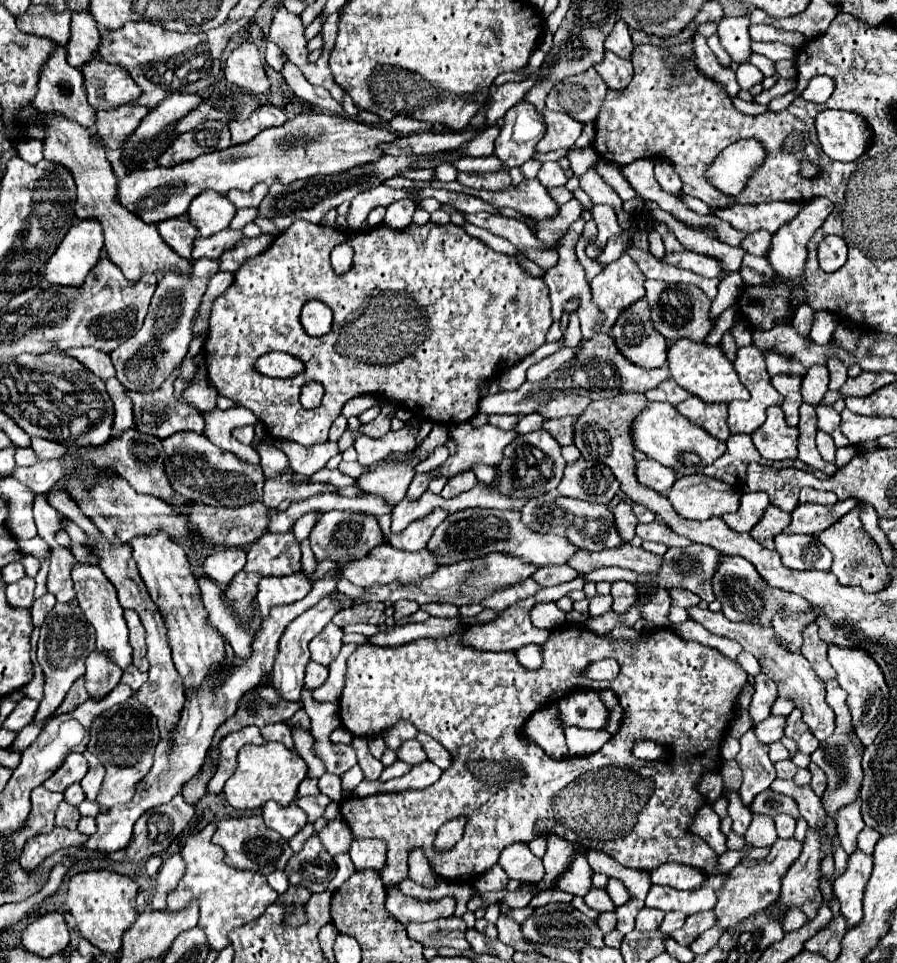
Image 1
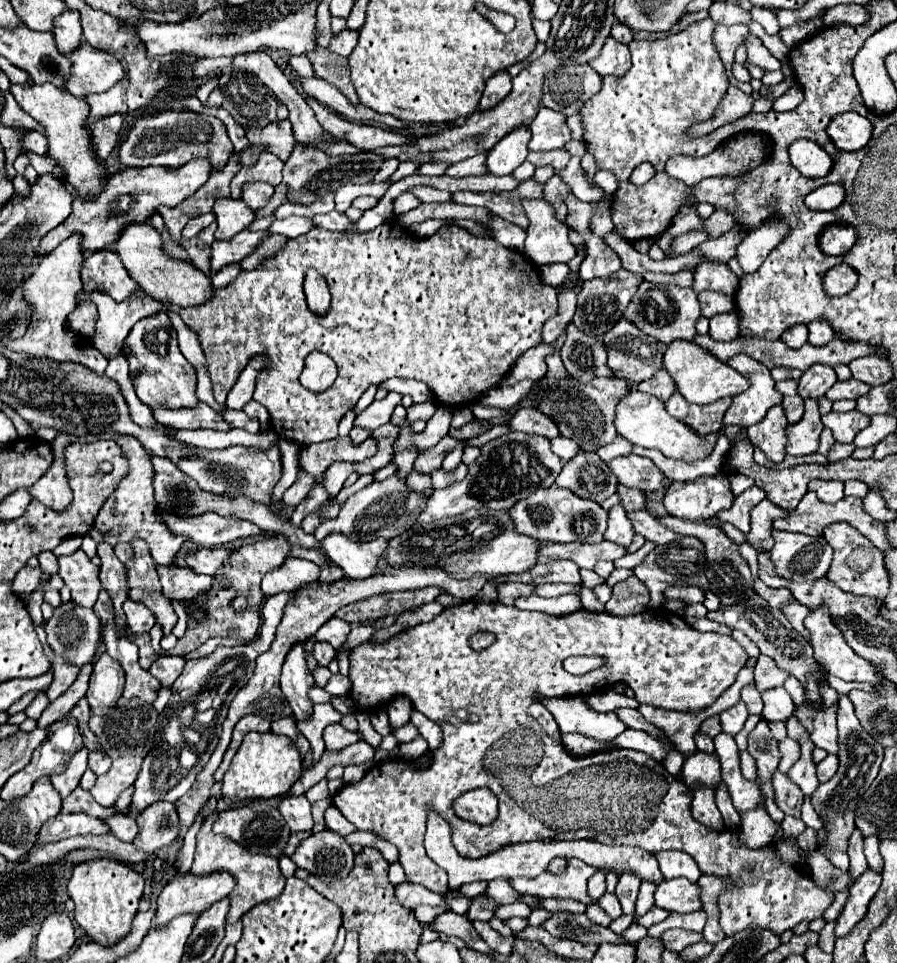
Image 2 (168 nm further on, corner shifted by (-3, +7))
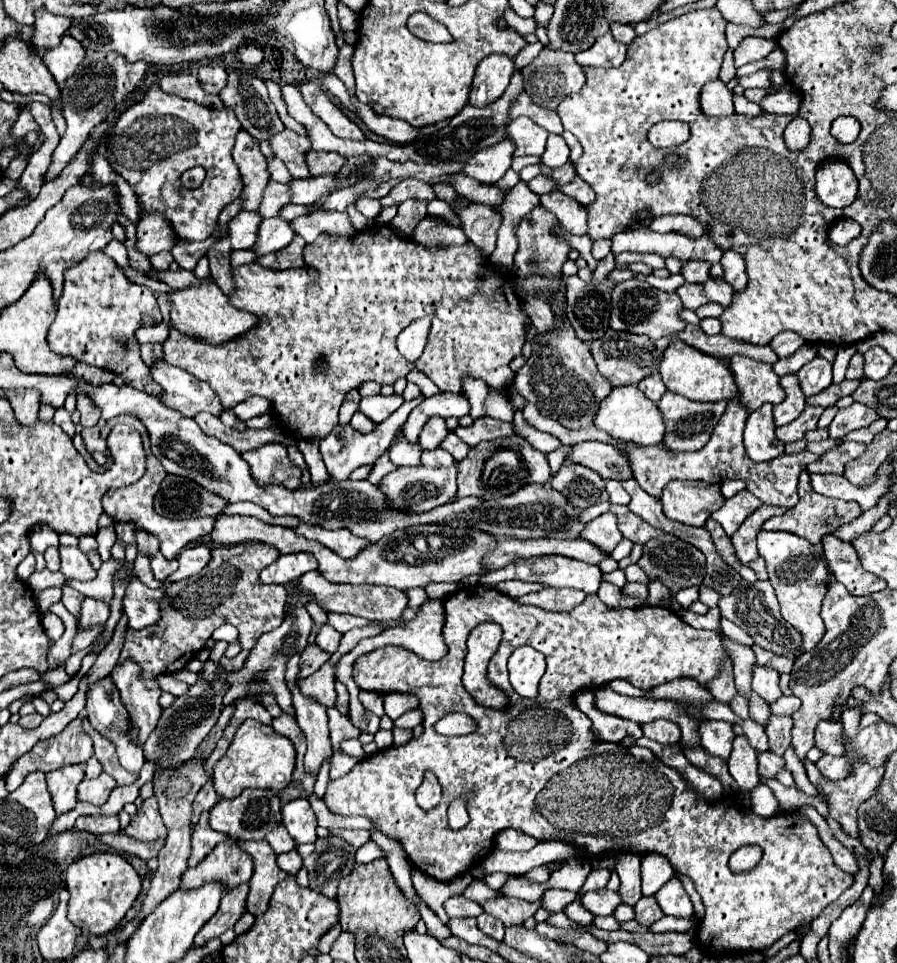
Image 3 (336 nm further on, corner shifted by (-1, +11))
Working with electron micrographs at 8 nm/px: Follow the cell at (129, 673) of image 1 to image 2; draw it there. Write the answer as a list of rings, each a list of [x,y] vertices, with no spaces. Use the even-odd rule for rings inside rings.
[[[162,687],[158,691],[158,698],[154,701],[153,706],[157,712],[161,713],[168,706],[169,699],[171,696],[171,687],[164,688]]]

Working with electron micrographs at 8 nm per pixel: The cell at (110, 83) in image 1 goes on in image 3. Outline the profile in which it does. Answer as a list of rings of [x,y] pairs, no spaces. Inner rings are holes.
[[[68,34],[62,38],[60,46],[44,54],[44,64],[48,66],[58,84],[64,84],[66,78],[70,78],[76,72],[82,60],[84,60],[84,46]]]

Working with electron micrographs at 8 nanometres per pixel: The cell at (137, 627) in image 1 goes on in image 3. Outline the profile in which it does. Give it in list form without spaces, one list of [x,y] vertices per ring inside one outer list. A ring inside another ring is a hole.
[[[134,576],[124,596],[124,612],[128,616],[128,626],[140,630],[156,624],[162,614],[160,608],[162,598],[164,598],[162,590],[150,590]]]

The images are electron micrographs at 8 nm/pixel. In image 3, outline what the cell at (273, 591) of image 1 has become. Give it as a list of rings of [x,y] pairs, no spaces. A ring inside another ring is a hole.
[[[298,552],[298,554],[286,554],[286,556],[278,556],[276,562],[272,562],[270,566],[266,566],[260,574],[260,580],[264,584],[290,584],[296,578],[300,578],[300,574],[316,570],[318,562],[312,554],[308,552]]]

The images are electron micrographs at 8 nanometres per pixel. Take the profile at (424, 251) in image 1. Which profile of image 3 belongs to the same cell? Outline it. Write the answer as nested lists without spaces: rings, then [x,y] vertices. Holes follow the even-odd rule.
[[[376,224],[354,236],[322,232],[316,242],[304,246],[304,262],[320,272],[318,284],[310,282],[306,268],[270,270],[258,264],[238,266],[232,272],[234,290],[228,296],[228,302],[238,310],[254,314],[260,322],[224,344],[208,344],[172,328],[170,336],[164,340],[166,360],[208,382],[220,396],[224,408],[234,408],[248,396],[268,398],[274,412],[278,412],[274,416],[286,434],[318,440],[326,438],[338,424],[338,410],[344,396],[350,390],[360,388],[366,380],[394,384],[412,368],[418,368],[434,380],[442,392],[462,392],[464,378],[484,380],[488,386],[502,392],[512,384],[514,372],[508,364],[522,352],[532,322],[522,310],[522,300],[514,292],[514,276],[500,274],[472,242],[462,246],[426,248],[402,238],[392,226]],[[484,284],[492,284],[494,288],[490,288],[490,292],[482,290]],[[426,314],[432,316],[428,342],[422,356],[416,362],[408,362],[396,348],[396,336],[410,322]],[[316,358],[326,358],[328,372],[318,372],[314,368]]]

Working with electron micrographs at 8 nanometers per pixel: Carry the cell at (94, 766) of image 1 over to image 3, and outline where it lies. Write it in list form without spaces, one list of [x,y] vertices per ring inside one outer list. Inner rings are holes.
[[[84,718],[82,722],[84,722],[84,732],[86,732],[86,734],[92,738],[92,742],[94,742],[94,756],[96,756],[96,758],[98,758],[98,762],[102,764],[104,772],[112,774],[112,778],[116,778],[118,786],[132,784],[138,776],[128,774],[128,772],[118,764],[118,758],[116,758],[114,746],[112,746],[112,744],[108,744],[108,740],[106,740],[106,738],[102,738],[96,730],[92,730],[92,726],[90,726],[90,722],[88,722],[86,718]]]

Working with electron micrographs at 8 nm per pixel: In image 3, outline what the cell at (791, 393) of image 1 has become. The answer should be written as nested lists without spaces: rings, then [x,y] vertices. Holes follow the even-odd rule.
[[[794,374],[782,376],[780,386],[784,388],[786,398],[784,398],[784,402],[774,406],[774,422],[776,422],[776,426],[784,426],[784,424],[792,422],[794,418],[800,416],[800,412],[806,406],[806,398],[804,398],[804,394],[802,394],[802,390],[798,386],[798,378]]]

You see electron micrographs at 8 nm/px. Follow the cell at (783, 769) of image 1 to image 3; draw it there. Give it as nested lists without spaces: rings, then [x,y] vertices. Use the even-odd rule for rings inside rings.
[[[772,714],[772,722],[768,722],[768,726],[766,726],[766,734],[770,740],[770,752],[784,756],[784,752],[788,750],[788,746],[792,742],[790,732],[792,732],[792,718]]]

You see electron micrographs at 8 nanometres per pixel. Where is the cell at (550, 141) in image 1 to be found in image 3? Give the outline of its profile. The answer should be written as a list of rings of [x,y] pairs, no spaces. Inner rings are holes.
[[[518,116],[516,120],[512,120],[508,124],[508,136],[516,144],[514,156],[526,156],[526,154],[542,156],[544,146],[546,146],[546,138],[548,138],[548,130],[538,126],[528,116]]]

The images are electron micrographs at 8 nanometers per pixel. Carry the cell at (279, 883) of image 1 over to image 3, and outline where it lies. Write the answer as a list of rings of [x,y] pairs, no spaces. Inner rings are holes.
[[[292,850],[292,852],[286,852],[286,854],[280,854],[280,856],[278,856],[278,866],[280,866],[286,874],[296,874],[296,872],[302,868],[302,858],[298,856],[296,850]]]

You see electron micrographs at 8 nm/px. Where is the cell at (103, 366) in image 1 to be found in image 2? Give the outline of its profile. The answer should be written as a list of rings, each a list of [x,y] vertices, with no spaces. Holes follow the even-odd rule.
[[[78,234],[70,236],[68,240],[58,246],[58,250],[52,250],[52,254],[44,256],[32,276],[28,276],[22,284],[22,298],[30,304],[32,308],[32,322],[22,338],[6,340],[4,346],[8,350],[32,356],[32,358],[48,358],[54,362],[78,362],[96,374],[104,374],[108,360],[96,350],[90,348],[90,342],[74,336],[72,332],[66,330],[66,316],[76,308],[78,304],[78,292],[82,290],[82,280],[80,280],[80,266],[84,260],[82,248],[80,248],[82,238]]]

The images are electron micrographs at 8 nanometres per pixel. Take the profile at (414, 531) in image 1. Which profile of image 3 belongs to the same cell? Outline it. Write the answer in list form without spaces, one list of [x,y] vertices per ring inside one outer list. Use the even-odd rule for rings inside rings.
[[[514,434],[492,442],[480,442],[462,462],[458,462],[458,492],[452,502],[466,496],[476,496],[480,500],[496,500],[500,496],[514,494],[518,488],[532,482],[546,484],[550,478],[552,474],[548,458],[540,450],[536,450],[526,438]]]

